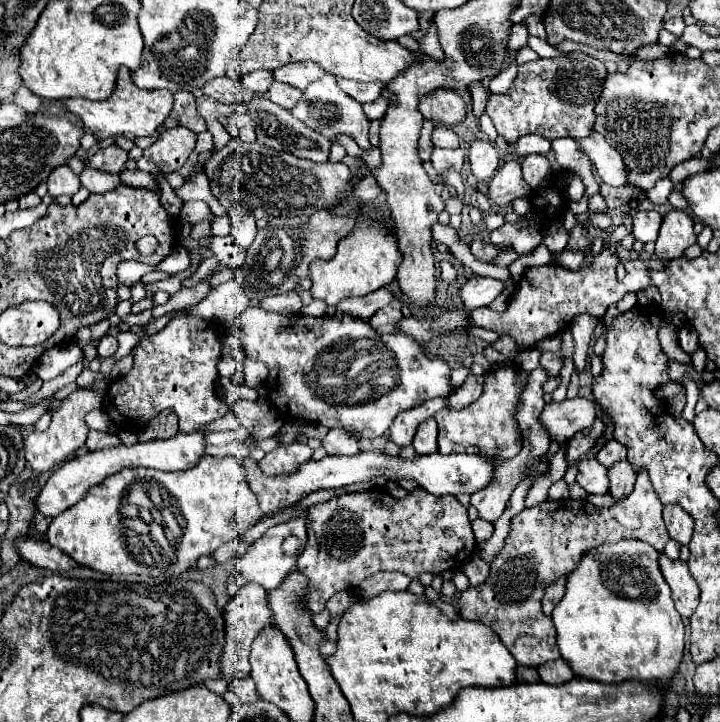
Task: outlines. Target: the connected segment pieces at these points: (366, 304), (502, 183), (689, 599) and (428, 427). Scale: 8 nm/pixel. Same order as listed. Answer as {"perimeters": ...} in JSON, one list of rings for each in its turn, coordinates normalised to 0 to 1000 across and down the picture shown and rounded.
{"perimeters":[[[[528,399],[519,402],[517,407],[508,407],[506,413],[483,413],[478,418],[472,418],[472,432],[483,432],[500,443],[514,443],[519,438],[519,432],[536,421],[542,421],[547,413],[544,402],[539,399]]],[[[708,222],[692,233],[686,247],[678,255],[678,269],[692,285],[703,285],[717,274],[736,271],[736,258],[725,247],[725,230],[717,222]]],[[[919,767],[917,789],[922,795],[922,803],[933,814],[933,828],[939,834],[939,845],[944,848],[944,853],[958,856],[972,834],[972,814],[956,789],[956,781],[947,776],[931,776]]],[[[597,579],[592,584],[583,587],[578,604],[575,604],[575,612],[572,618],[578,620],[578,629],[581,632],[594,632],[594,629],[606,629],[608,626],[608,590],[606,590],[606,582]]]]}

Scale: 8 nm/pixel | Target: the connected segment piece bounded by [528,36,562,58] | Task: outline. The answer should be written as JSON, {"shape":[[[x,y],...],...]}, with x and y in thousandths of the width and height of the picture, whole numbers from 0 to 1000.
{"shape":[[[736,50],[736,53],[733,53],[733,64],[736,64],[750,80],[772,80],[772,78],[781,75],[778,69],[772,69],[769,64],[764,64],[761,58],[756,58],[756,55],[744,53],[744,50]]]}

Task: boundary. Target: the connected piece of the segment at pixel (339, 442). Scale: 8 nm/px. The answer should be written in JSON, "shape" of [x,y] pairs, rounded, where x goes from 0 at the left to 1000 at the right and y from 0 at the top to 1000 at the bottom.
{"shape":[[[458,593],[456,601],[447,607],[447,618],[456,629],[469,632],[492,632],[500,626],[497,609],[481,593]]]}

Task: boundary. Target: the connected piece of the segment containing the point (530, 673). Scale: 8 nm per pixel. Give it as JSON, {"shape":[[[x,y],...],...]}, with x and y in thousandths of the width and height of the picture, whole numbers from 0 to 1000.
{"shape":[[[719,922],[719,925],[717,925],[717,947],[722,947],[722,945],[747,945],[747,931],[744,931],[744,925]]]}

